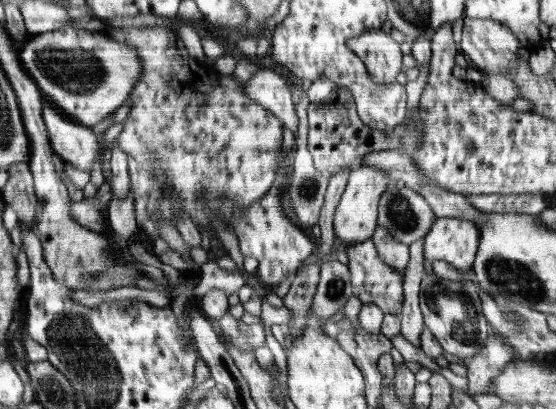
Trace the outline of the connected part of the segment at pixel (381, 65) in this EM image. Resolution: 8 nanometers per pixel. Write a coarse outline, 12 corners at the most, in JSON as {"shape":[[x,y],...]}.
{"shape":[[381,29],[350,46],[375,84],[404,71],[400,45]]}

